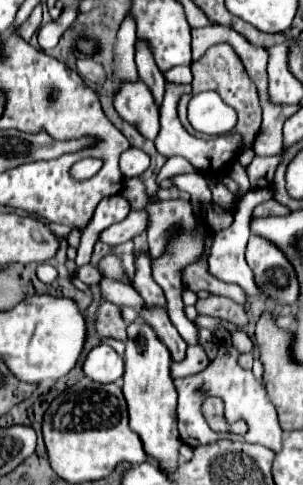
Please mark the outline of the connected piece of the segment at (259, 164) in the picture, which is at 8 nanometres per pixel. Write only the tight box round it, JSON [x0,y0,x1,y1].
[246,157,280,189]

